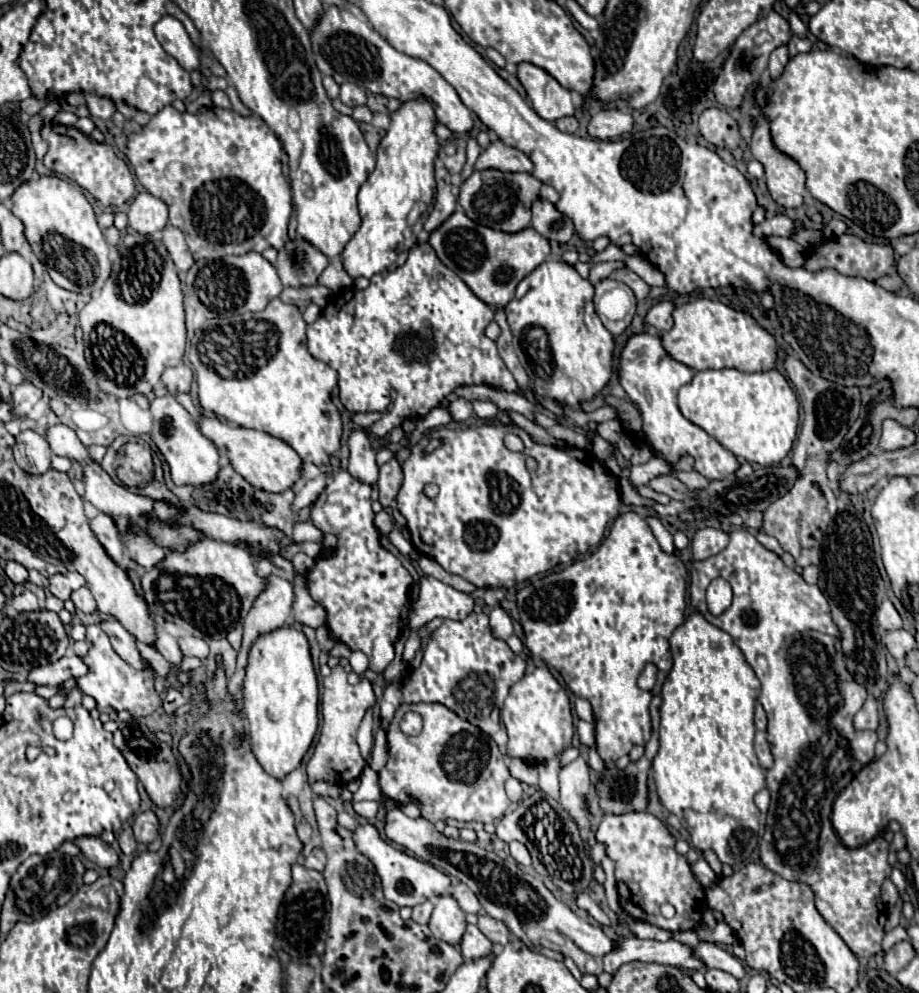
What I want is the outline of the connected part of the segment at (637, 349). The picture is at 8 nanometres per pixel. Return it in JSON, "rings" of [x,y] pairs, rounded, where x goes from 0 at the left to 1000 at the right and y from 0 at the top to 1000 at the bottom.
{"rings":[[[706,335],[689,337],[676,355],[674,368],[676,368],[674,386],[695,412],[700,422],[700,438],[713,456],[717,456],[728,466],[737,466],[739,458],[745,456],[754,458],[758,476],[763,476],[769,484],[800,482],[800,476],[806,470],[802,460],[791,452],[787,452],[776,440],[771,440],[765,432],[761,432],[741,418],[737,410],[737,394],[754,382],[756,374],[743,366],[732,364],[721,353],[717,337]]]}

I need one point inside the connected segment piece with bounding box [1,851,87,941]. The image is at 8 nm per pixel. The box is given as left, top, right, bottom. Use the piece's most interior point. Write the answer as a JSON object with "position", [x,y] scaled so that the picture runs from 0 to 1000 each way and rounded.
{"position":[48,888]}

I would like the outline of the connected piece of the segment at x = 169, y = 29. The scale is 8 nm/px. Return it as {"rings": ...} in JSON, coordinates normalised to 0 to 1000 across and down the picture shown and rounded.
{"rings":[[[180,15],[169,25],[169,35],[171,35],[173,43],[177,45],[177,49],[186,57],[190,57],[199,69],[203,69],[203,72],[217,69],[214,49],[212,49],[210,41],[206,39],[206,35],[203,35],[203,31],[201,31],[201,27],[197,25],[195,19]]]}

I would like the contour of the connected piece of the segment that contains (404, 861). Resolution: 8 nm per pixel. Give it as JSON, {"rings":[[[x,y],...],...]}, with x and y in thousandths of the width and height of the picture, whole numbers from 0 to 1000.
{"rings":[[[406,829],[388,831],[384,837],[384,847],[388,851],[388,857],[393,857],[408,871],[410,881],[415,883],[415,889],[417,889],[419,905],[432,909],[434,913],[439,913],[439,911],[449,913],[449,911],[460,909],[462,905],[469,905],[473,901],[489,897],[489,891],[491,891],[489,881],[484,881],[482,877],[473,875],[471,871],[456,867],[456,865],[439,859],[436,855],[428,853],[423,847],[417,845],[417,841],[412,839],[412,835]]]}

